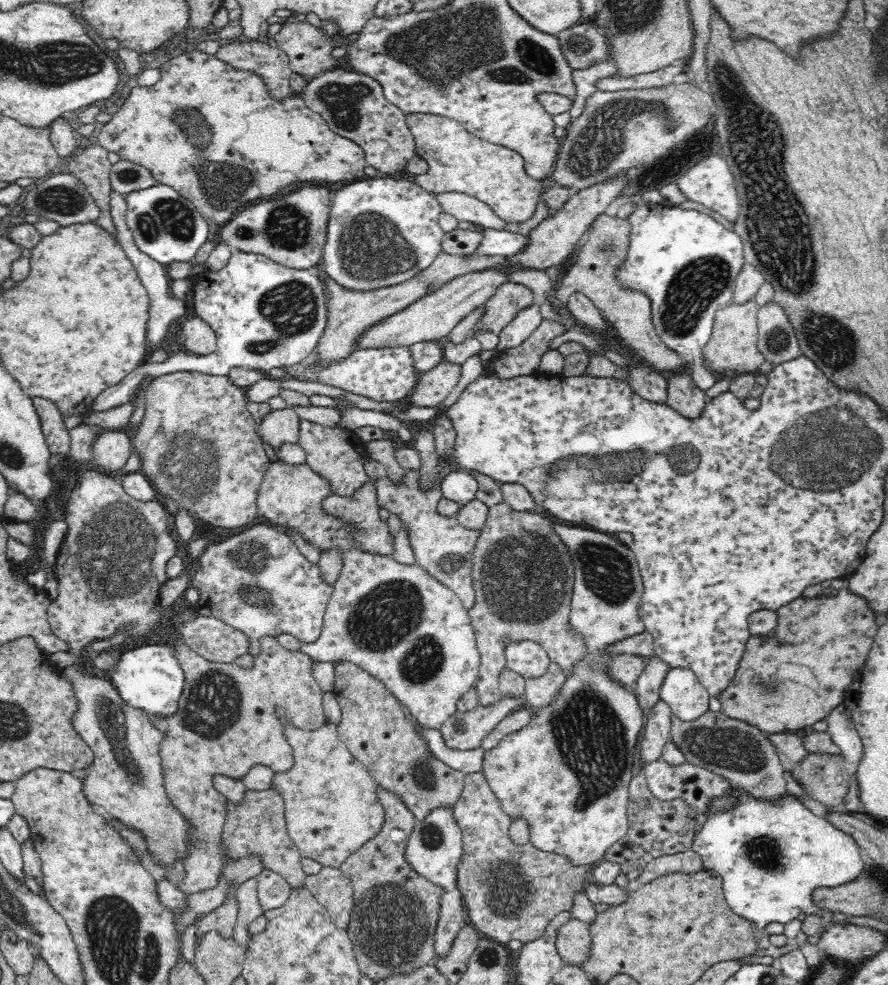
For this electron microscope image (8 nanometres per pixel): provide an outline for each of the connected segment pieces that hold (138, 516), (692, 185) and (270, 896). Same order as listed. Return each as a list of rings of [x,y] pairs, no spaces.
[[[97,469],[81,474],[68,498],[68,510],[65,512],[68,530],[56,556],[58,596],[47,608],[51,631],[68,643],[69,650],[49,655],[52,666],[63,669],[74,665],[82,648],[94,640],[113,640],[120,631],[126,631],[131,638],[141,636],[161,620],[162,614],[168,617],[168,614],[173,615],[182,609],[194,610],[194,604],[187,606],[183,600],[172,604],[168,610],[155,610],[159,605],[160,587],[169,581],[166,564],[178,550],[177,543],[170,536],[168,518],[170,514],[161,500],[139,501],[130,497],[121,486],[120,477]]]
[[[722,156],[700,160],[674,180],[687,200],[703,204],[727,221],[738,218],[739,196],[734,175]]]
[[[264,870],[259,875],[257,894],[265,912],[280,910],[284,907],[289,900],[291,891],[289,882],[276,872]]]

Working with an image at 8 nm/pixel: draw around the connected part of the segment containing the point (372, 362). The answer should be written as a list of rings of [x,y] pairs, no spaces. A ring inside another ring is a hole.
[[[409,346],[356,349],[344,361],[339,360],[325,367],[312,363],[305,368],[304,374],[310,382],[319,381],[336,386],[378,402],[398,401],[410,396],[420,376],[415,370]]]

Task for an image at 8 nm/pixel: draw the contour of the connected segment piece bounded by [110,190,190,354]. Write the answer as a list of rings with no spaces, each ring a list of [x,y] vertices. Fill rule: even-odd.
[[[111,190],[110,194],[111,200],[111,214],[112,219],[114,219],[115,231],[117,234],[117,241],[119,245],[124,249],[128,258],[133,262],[134,268],[142,281],[142,284],[146,286],[147,293],[149,294],[149,317],[147,322],[147,330],[145,336],[145,343],[147,346],[148,354],[154,348],[159,348],[162,344],[162,340],[166,338],[168,330],[170,330],[170,324],[180,318],[180,316],[188,315],[190,312],[189,299],[176,299],[170,294],[170,278],[166,272],[164,265],[157,263],[156,260],[150,258],[146,253],[142,253],[140,248],[136,247],[134,243],[134,238],[132,238],[132,231],[128,230],[127,220],[127,206],[125,195],[114,192]]]

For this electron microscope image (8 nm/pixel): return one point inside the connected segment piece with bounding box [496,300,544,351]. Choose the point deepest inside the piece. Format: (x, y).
(522, 325)

